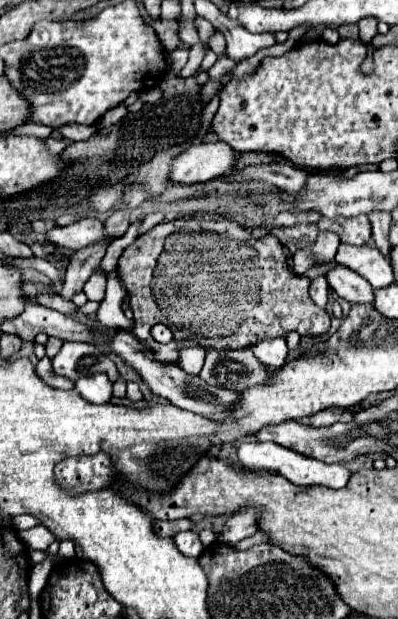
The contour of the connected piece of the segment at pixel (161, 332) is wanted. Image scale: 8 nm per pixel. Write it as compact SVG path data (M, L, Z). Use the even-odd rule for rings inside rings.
M156 324L151 330L152 337L159 343L166 344L173 339L173 333L169 327Z

